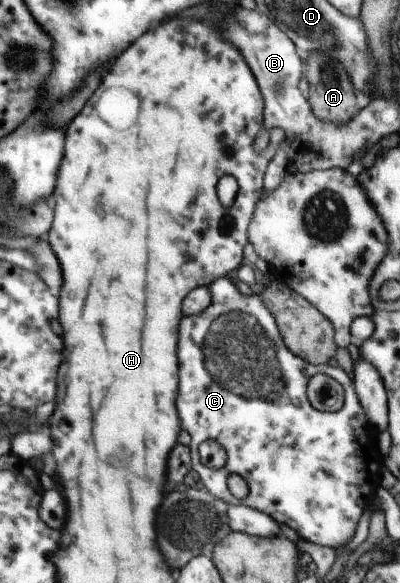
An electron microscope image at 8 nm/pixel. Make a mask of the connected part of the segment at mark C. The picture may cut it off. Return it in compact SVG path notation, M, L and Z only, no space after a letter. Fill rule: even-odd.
M224 277L215 280L209 284L212 295L212 302L208 308L205 308L198 316L190 316L190 318L182 318L182 326L180 326L180 336L178 336L178 362L180 362L180 384L178 384L178 398L176 398L176 408L180 410L180 424L184 430L188 431L192 438L190 442L191 465L192 469L200 475L200 482L204 483L206 490L212 493L216 498L226 501L229 505L246 505L247 507L265 512L272 518L275 518L280 524L286 524L295 530L299 536L308 542L321 544L322 546L331 546L336 549L338 546L346 548L348 542L354 538L356 534L356 526L360 516L364 514L364 510L374 502L377 496L377 489L381 486L381 468L384 467L383 457L378 451L376 438L379 431L376 426L372 426L364 408L361 407L352 375L349 375L342 367L332 367L326 365L313 365L303 361L299 356L292 354L283 341L274 315L267 309L263 303L260 294L252 293L252 295L244 295L234 282L232 277ZM322 373L330 378L337 380L345 390L345 401L343 410L333 413L323 413L316 410L308 400L307 384L310 378L315 374ZM205 440L217 440L227 452L226 466L220 470L208 468L201 461L199 453L199 444ZM230 474L240 474L247 482L249 493L246 498L237 499L234 497L226 479Z

